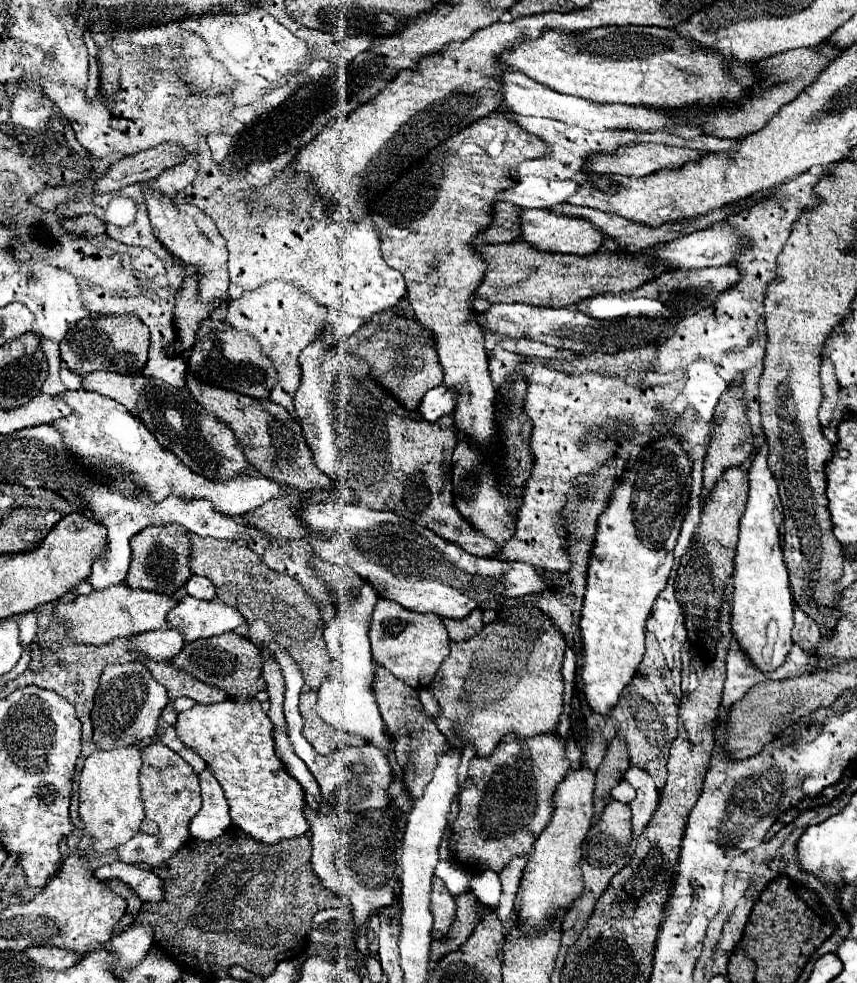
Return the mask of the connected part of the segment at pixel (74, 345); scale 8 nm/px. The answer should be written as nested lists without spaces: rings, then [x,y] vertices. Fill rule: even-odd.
[[[104,315],[78,321],[60,343],[60,357],[72,373],[86,375],[92,371],[114,371],[120,375],[138,375],[146,365],[150,331],[134,315]]]

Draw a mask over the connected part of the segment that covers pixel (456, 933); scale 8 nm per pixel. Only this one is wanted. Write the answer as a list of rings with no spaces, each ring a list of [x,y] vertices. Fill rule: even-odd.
[[[468,891],[462,897],[456,897],[456,919],[452,923],[450,933],[442,939],[442,941],[434,941],[432,943],[432,951],[430,951],[430,959],[432,961],[440,961],[442,957],[446,957],[452,951],[458,951],[460,945],[464,945],[464,941],[472,935],[474,927],[482,921],[482,913],[484,909],[496,909],[496,907],[486,907],[484,903],[478,901],[478,897]]]

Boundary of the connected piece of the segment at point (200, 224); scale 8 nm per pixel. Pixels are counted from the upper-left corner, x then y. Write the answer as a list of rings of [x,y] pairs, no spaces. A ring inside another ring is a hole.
[[[148,185],[148,189],[144,189],[144,199],[146,199],[150,223],[154,227],[154,235],[158,237],[158,241],[174,257],[178,257],[180,261],[186,261],[186,265],[192,265],[200,273],[202,301],[220,299],[226,303],[230,299],[228,297],[228,269],[226,269],[228,251],[226,251],[226,241],[218,233],[214,221],[194,205],[188,205],[188,203],[176,205],[156,185]]]

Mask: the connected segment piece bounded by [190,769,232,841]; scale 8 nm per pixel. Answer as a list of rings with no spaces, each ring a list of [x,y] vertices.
[[[210,769],[200,773],[200,787],[202,787],[202,809],[190,821],[190,833],[196,839],[212,841],[220,837],[224,829],[232,823],[228,815],[228,803],[220,783],[214,779]]]

